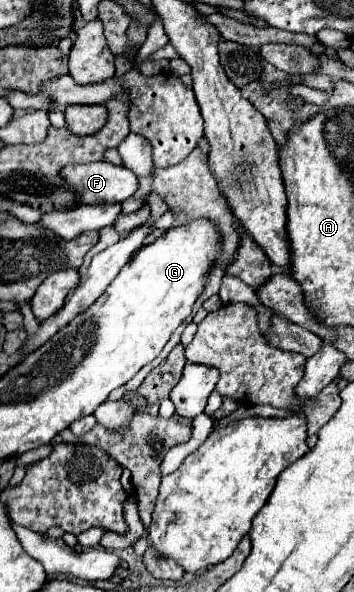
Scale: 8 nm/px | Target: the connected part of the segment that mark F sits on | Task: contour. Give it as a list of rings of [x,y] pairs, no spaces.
[[[107,161],[65,165],[61,177],[77,195],[77,203],[85,205],[123,203],[137,191],[137,177],[125,165]]]

